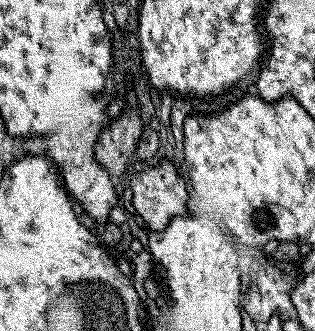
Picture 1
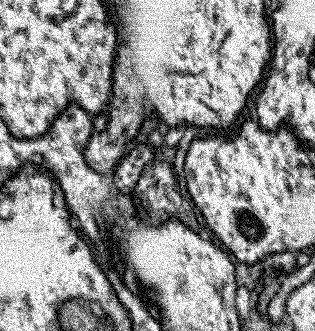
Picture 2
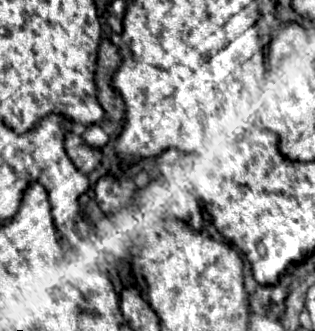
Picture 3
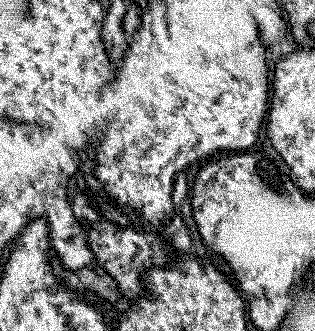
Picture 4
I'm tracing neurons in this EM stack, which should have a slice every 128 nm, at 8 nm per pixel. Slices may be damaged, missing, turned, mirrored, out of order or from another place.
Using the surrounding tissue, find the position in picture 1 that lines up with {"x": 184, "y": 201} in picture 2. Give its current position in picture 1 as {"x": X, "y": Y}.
{"x": 193, "y": 209}

